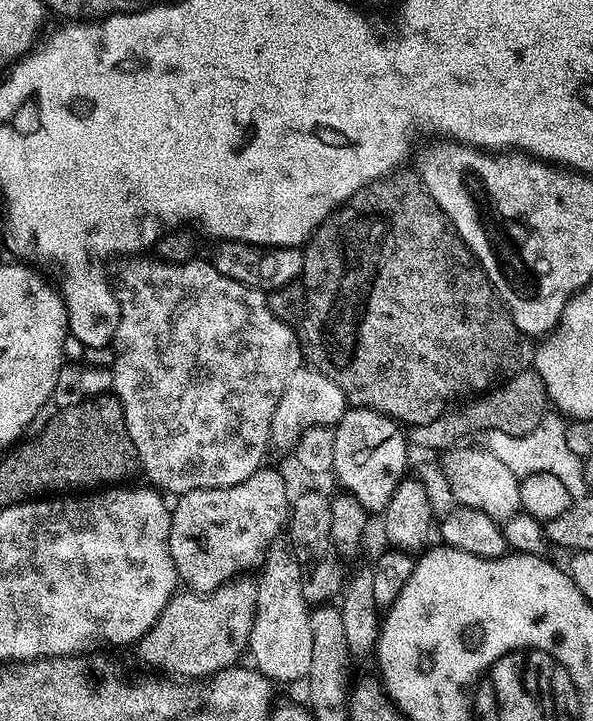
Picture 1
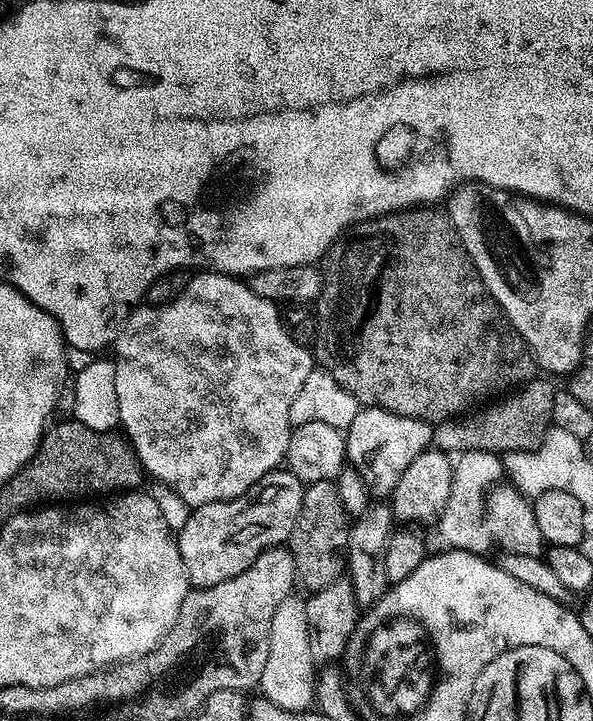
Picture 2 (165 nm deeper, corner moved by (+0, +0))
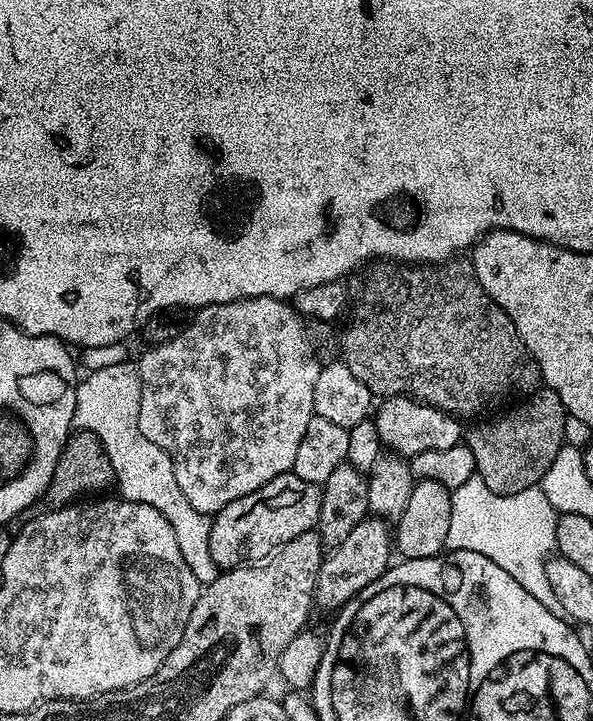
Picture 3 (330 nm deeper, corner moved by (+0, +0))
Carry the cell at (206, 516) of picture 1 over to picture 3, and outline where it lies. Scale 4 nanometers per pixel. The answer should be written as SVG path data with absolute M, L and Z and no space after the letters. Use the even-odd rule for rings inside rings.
M284 472L266 482L266 486L230 502L221 512L212 516L210 558L214 558L220 570L259 562L286 542L298 538L298 534L313 531L321 510L321 485L302 482L302 478L293 472Z

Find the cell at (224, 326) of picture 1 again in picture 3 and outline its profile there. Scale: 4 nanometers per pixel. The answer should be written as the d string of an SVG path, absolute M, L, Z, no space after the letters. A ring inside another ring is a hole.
M259 296L249 300L235 300L225 304L211 304L199 309L189 319L188 324L178 334L178 338L170 338L170 342L153 344L140 356L138 371L140 374L140 409L138 410L138 426L150 442L154 442L171 458L174 466L174 478L178 478L178 486L182 486L182 494L186 494L186 502L194 506L194 510L215 514L221 512L226 505L266 486L274 478L284 472L292 471L294 458L298 454L298 442L306 434L306 426L310 426L314 415L314 385L318 382L321 361L310 350L304 333L305 321L298 315L291 303L275 300L272 296Z

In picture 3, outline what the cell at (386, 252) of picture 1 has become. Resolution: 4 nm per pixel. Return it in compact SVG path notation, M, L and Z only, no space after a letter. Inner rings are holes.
M453 258L451 260L445 260L443 264L434 264L431 266L409 266L407 264L402 264L399 262L372 262L367 265L355 277L357 278L353 284L349 283L347 285L348 289L348 299L350 301L350 315L347 317L348 325L344 328L344 333L339 333L338 336L338 352L339 355L344 355L342 357L342 363L348 367L350 370L350 374L354 374L354 378L358 378L358 382L362 382L368 389L371 390L372 394L378 398L388 399L392 396L410 396L414 400L419 400L421 404L428 404L432 408L436 408L439 412L443 412L445 414L451 414L457 418L465 418L464 416L476 416L479 417L481 414L479 412L484 412L487 408L496 408L499 404L507 405L509 402L519 401L521 398L525 396L532 395L533 392L536 391L537 388L541 387L542 381L540 379L540 367L538 366L538 362L528 353L528 347L522 342L522 338L518 334L518 330L514 326L514 322L510 322L510 318L506 313L503 312L496 304L493 304L491 298L486 294L486 290L482 286L482 282L478 282L478 278L476 277L476 272L472 268L471 259L468 258Z

